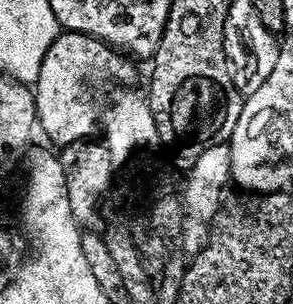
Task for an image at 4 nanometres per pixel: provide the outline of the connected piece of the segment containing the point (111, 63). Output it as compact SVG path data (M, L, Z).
M68 30L62 31L55 38L55 42L51 42L47 54L43 58L43 66L39 66L39 78L37 79L35 85L35 95L37 97L37 123L39 125L40 131L45 131L45 136L53 144L73 144L76 145L78 142L84 141L86 138L92 137L89 136L93 132L93 123L98 123L99 120L99 108L93 104L89 104L89 86L88 84L92 80L129 80L133 76L133 64L134 61L130 59L128 55L122 54L118 49L109 47L108 44L104 44L102 40L96 40L93 36L88 36L82 32L71 32Z

